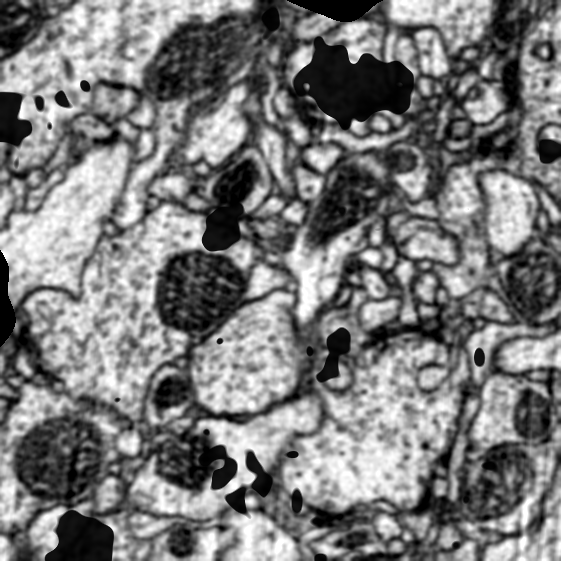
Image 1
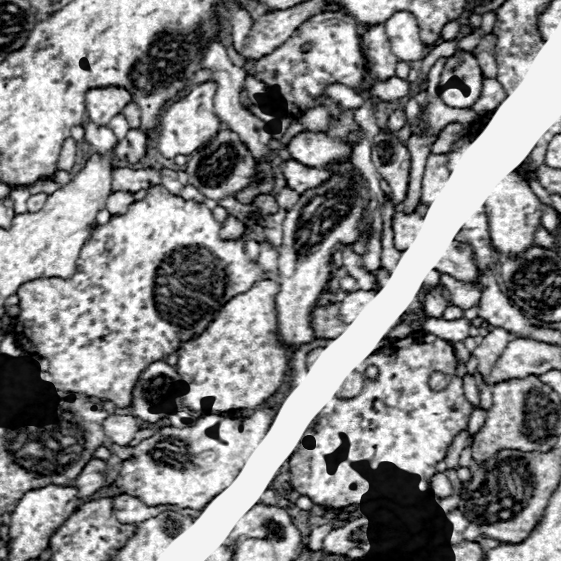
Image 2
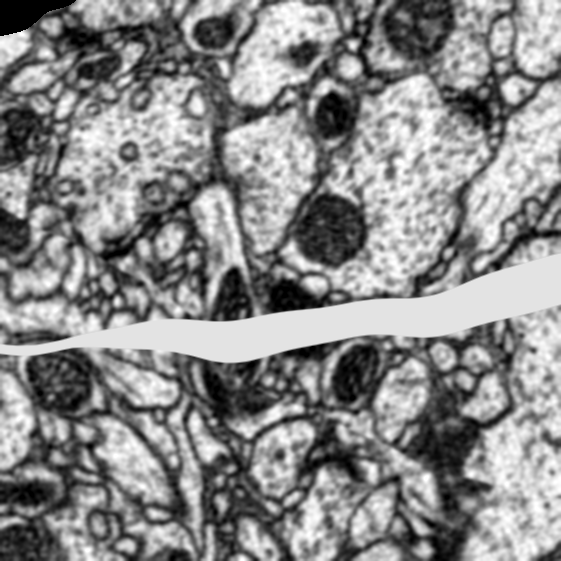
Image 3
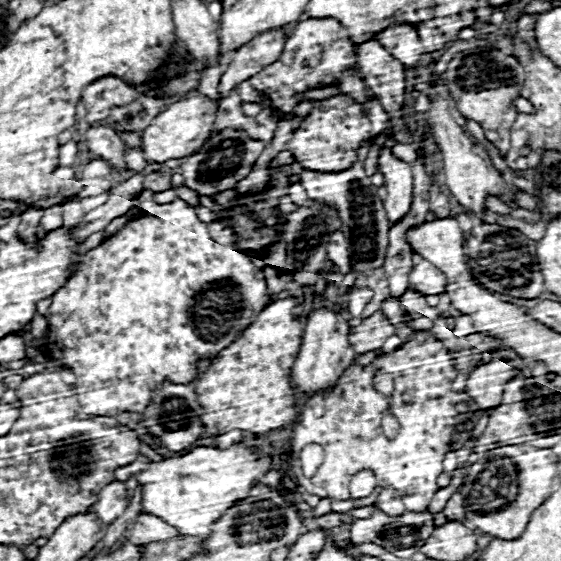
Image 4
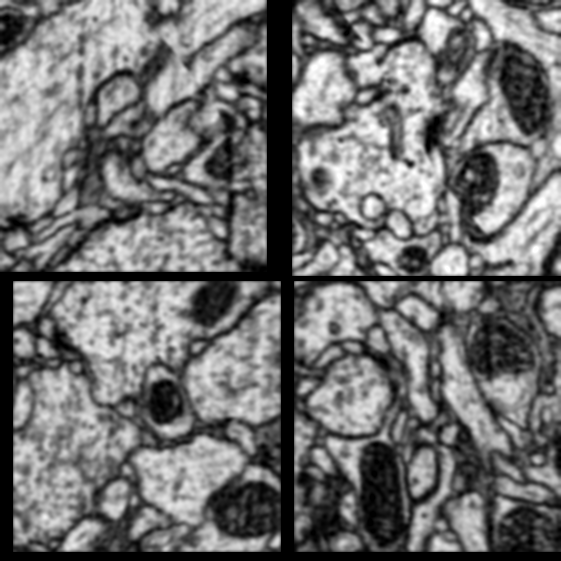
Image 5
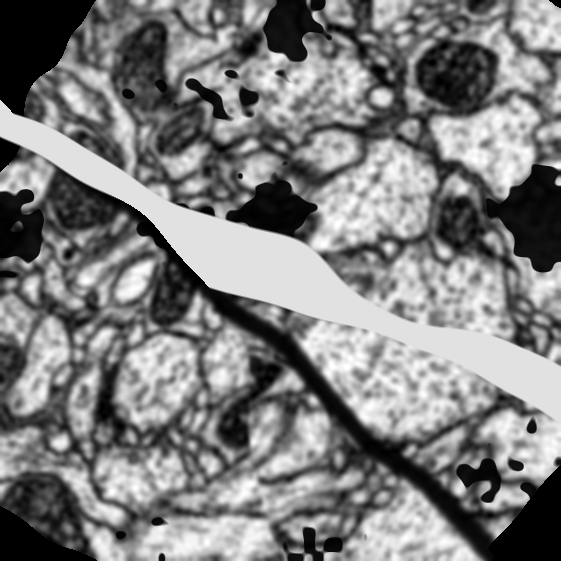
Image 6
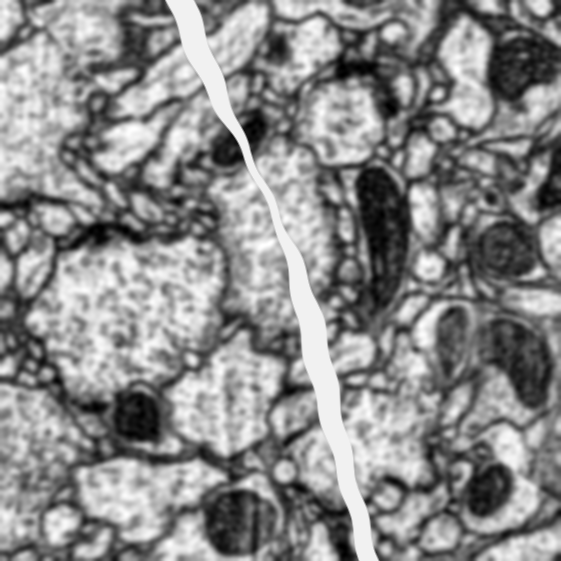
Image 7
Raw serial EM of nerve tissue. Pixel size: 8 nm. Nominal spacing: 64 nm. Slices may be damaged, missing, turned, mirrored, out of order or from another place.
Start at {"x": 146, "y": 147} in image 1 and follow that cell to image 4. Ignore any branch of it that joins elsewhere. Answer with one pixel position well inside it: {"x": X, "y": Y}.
{"x": 136, "y": 159}

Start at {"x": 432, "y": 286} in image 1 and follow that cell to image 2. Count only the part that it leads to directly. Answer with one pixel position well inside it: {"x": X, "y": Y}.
{"x": 434, "y": 305}

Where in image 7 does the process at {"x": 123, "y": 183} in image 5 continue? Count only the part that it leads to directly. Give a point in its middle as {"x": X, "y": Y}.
{"x": 146, "y": 208}

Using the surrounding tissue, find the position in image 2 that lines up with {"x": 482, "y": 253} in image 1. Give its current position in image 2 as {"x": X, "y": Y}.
{"x": 489, "y": 262}

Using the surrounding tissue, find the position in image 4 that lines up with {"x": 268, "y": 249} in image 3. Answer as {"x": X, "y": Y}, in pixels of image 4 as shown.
{"x": 286, "y": 302}

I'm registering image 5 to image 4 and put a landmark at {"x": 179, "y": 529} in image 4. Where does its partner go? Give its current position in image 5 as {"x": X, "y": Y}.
{"x": 181, "y": 517}

